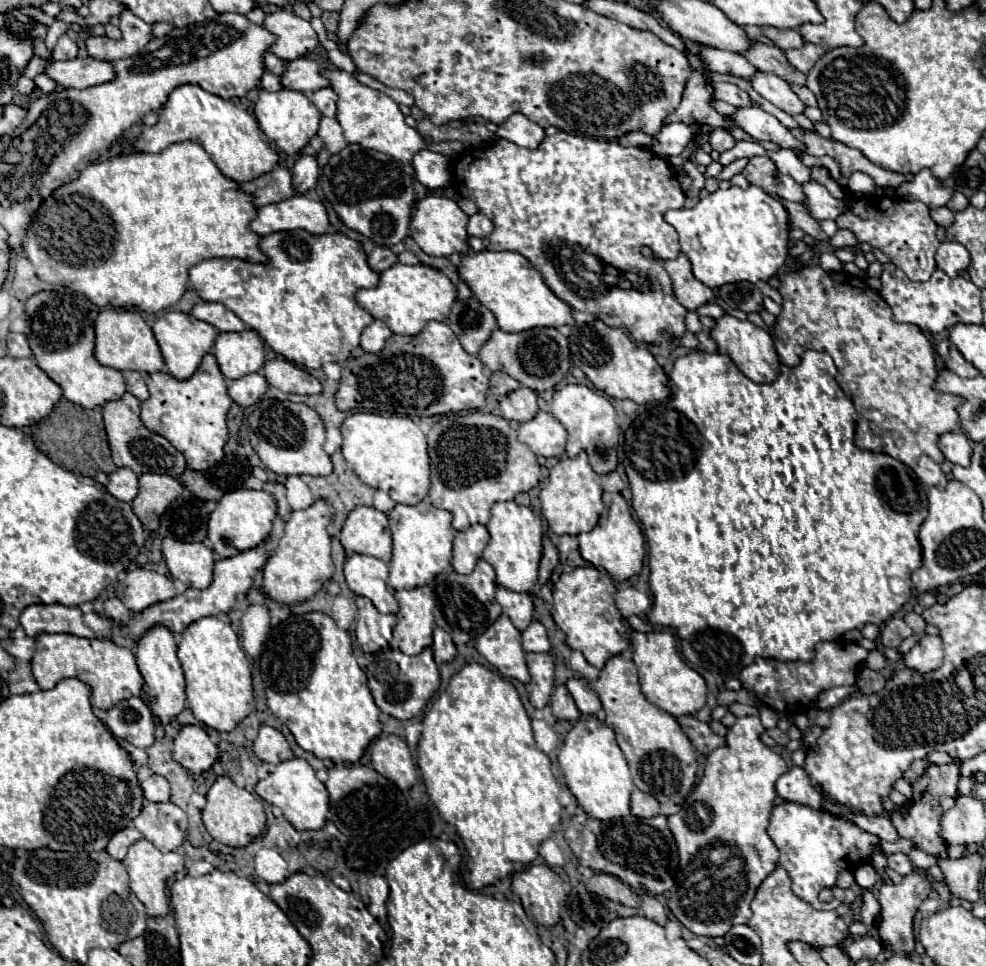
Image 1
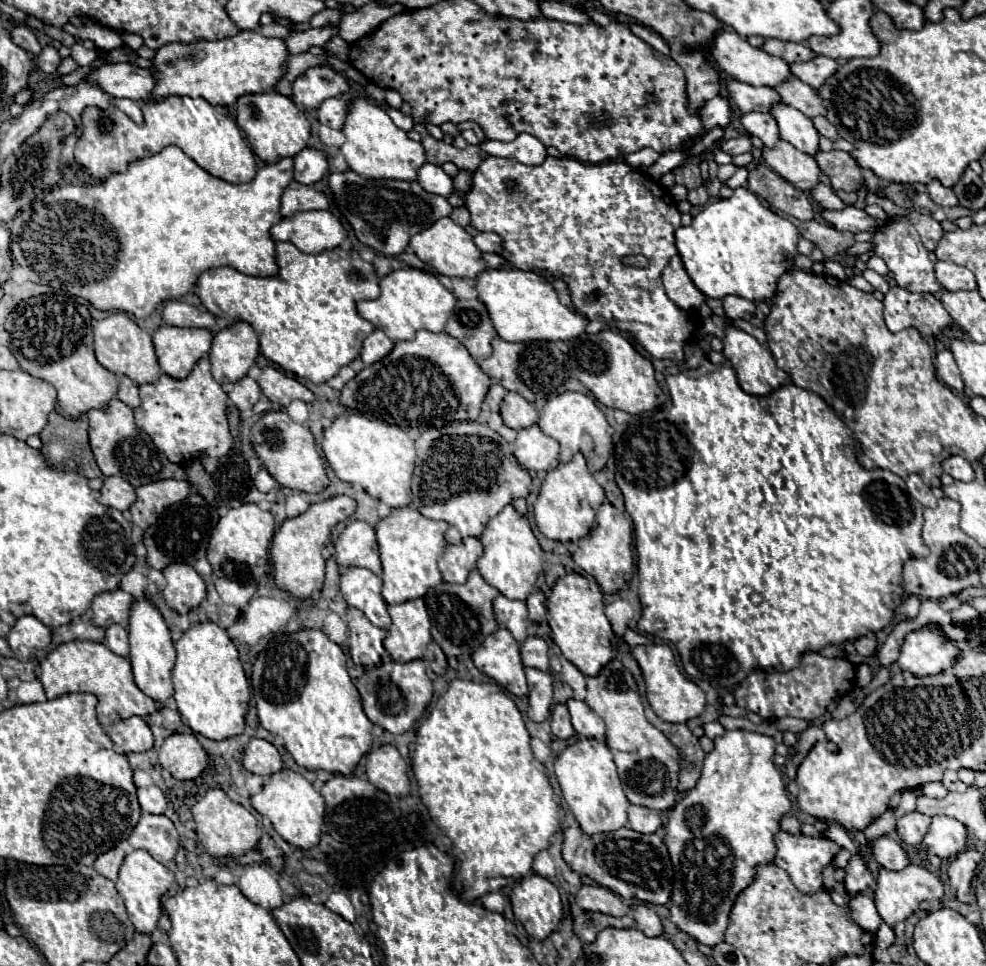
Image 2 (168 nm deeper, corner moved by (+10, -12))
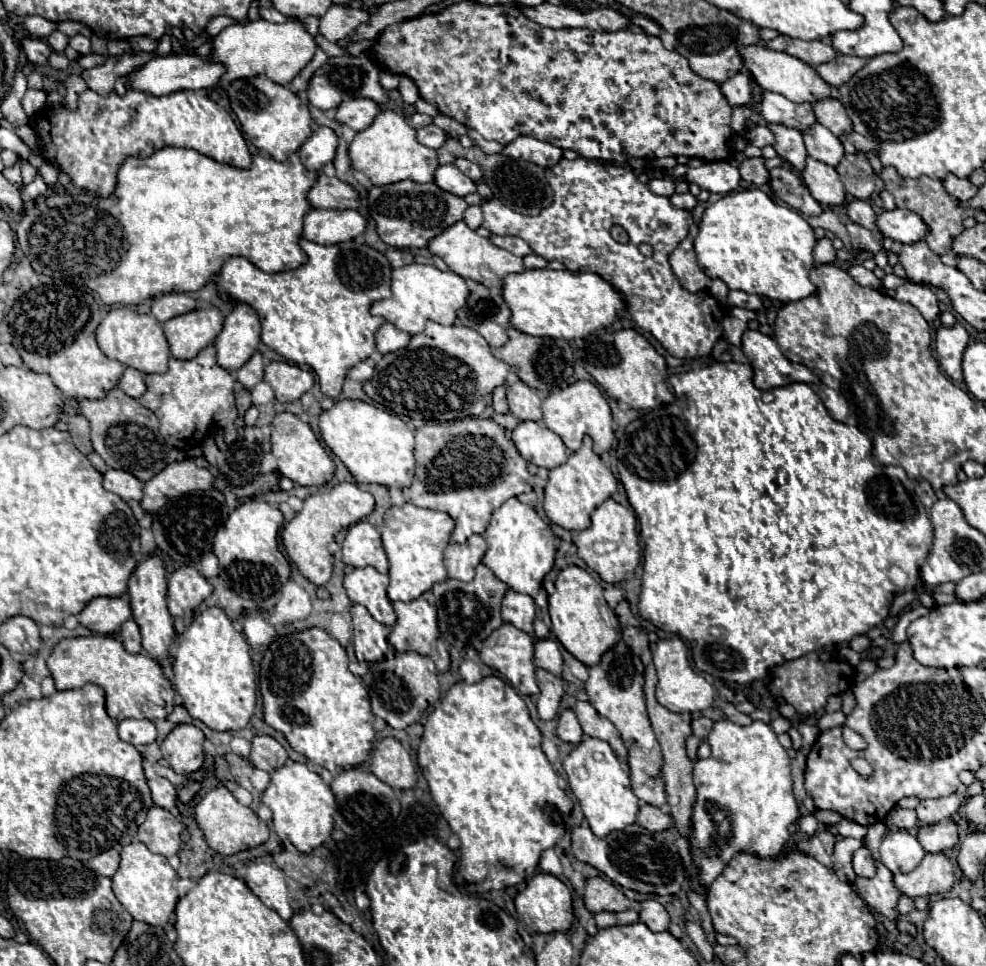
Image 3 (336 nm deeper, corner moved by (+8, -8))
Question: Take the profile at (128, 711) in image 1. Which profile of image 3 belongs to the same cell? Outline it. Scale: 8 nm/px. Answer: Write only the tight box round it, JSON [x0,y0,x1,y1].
[118,719,156,747]

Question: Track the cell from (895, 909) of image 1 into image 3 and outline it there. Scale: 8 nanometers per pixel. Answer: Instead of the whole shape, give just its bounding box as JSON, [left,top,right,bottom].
[894,853,954,897]

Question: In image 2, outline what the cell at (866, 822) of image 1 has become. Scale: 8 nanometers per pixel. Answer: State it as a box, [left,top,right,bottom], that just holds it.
[872,835,908,871]

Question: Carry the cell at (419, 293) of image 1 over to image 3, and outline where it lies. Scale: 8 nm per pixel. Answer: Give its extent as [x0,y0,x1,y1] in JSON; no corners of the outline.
[370,263,470,335]

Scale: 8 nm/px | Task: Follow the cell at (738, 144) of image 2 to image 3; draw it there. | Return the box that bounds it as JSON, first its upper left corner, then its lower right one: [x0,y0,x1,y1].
[748,127,774,149]

